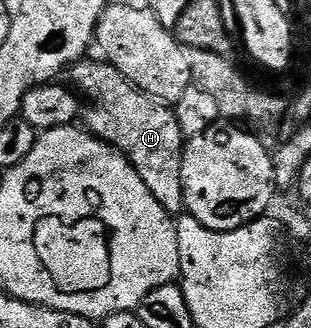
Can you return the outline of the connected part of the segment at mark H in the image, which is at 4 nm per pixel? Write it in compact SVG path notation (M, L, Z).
M101 58L89 59L82 59L71 69L76 91L88 103L89 100L93 103L87 108L88 131L108 140L124 152L137 167L137 172L149 183L149 189L160 204L171 214L176 213L176 208L180 209L183 204L181 171L187 143L185 131L177 121L176 111L168 103L136 88L114 64Z

